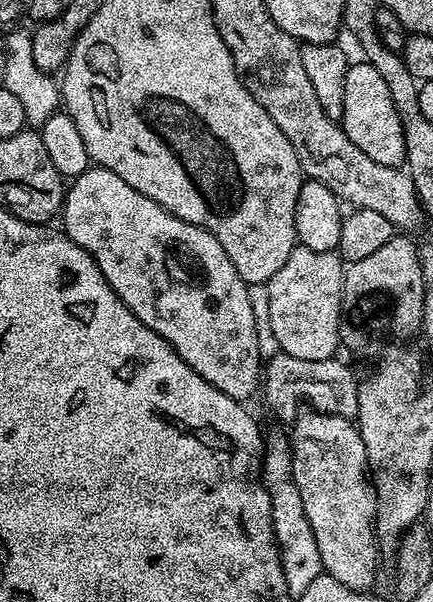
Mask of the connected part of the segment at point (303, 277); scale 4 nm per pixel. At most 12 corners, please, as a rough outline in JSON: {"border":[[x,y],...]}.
{"border":[[297,246],[268,281],[280,352],[341,347],[345,261]]}

